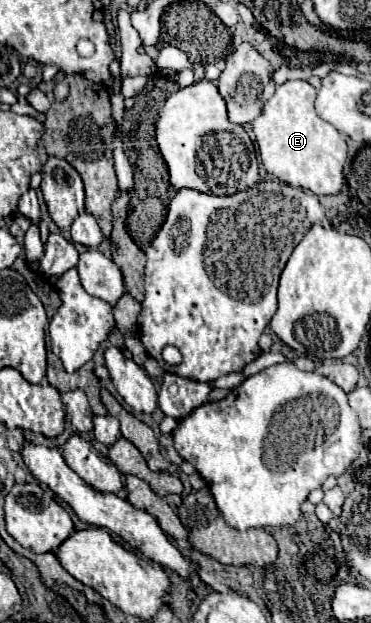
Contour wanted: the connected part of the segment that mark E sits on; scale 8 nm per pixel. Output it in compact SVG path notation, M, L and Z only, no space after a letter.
M287 80L285 84L277 86L277 92L273 98L269 98L263 106L263 112L253 122L253 132L257 136L259 156L265 166L265 170L279 178L281 182L287 182L291 186L299 186L303 190L311 190L313 194L339 194L343 188L345 176L343 176L343 164L347 158L347 142L341 132L337 132L329 122L321 120L313 108L315 100L315 88L305 80Z

